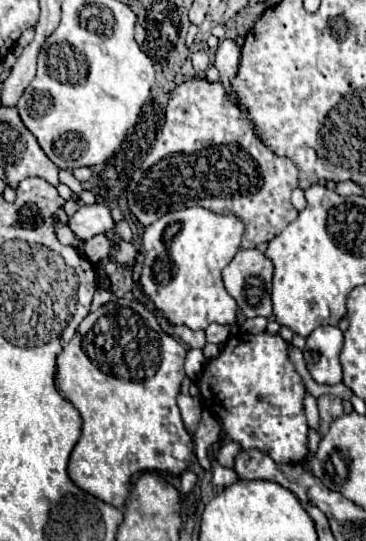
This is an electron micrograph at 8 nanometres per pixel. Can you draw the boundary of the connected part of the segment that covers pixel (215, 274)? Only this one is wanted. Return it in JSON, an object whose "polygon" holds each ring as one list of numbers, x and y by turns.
{"polygon":[[200,207,166,213,164,217,160,217,160,221,146,227,140,247,140,253,144,255,140,287,170,325,186,325,188,329,206,329,210,323,232,325,236,321,236,301,226,293,222,285,222,269,238,253,242,233,244,225,238,217,216,215]]}

